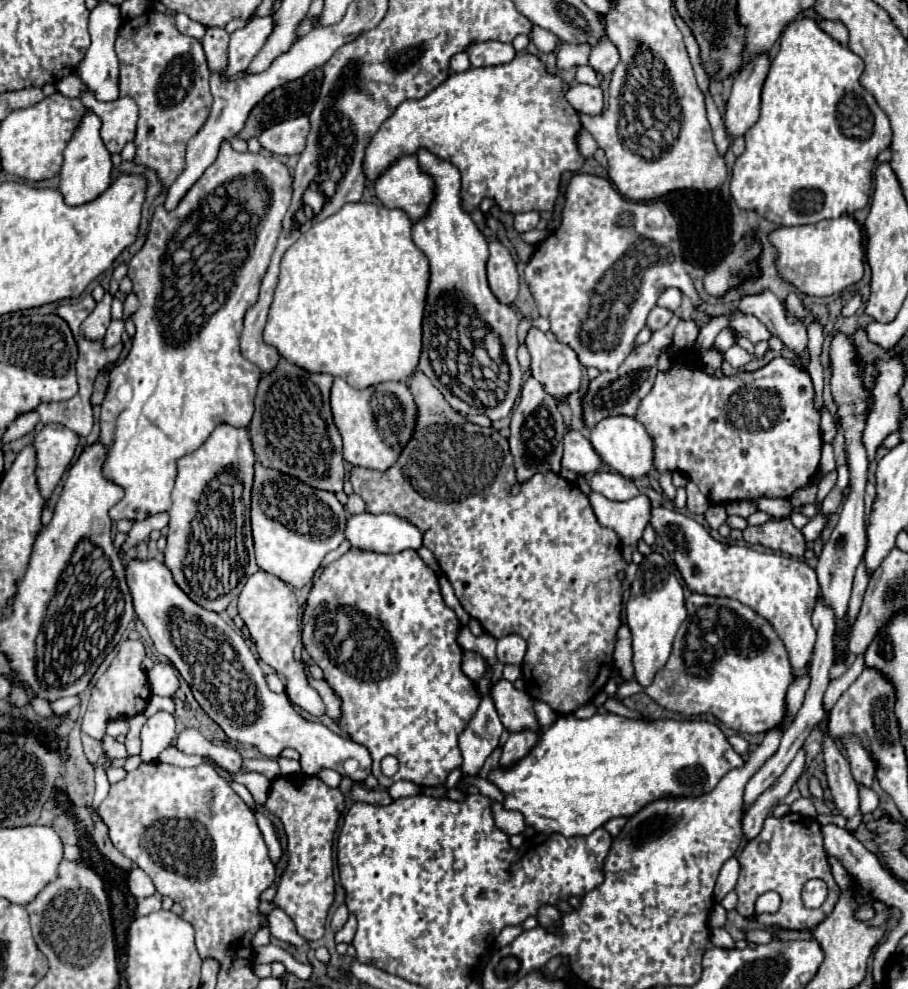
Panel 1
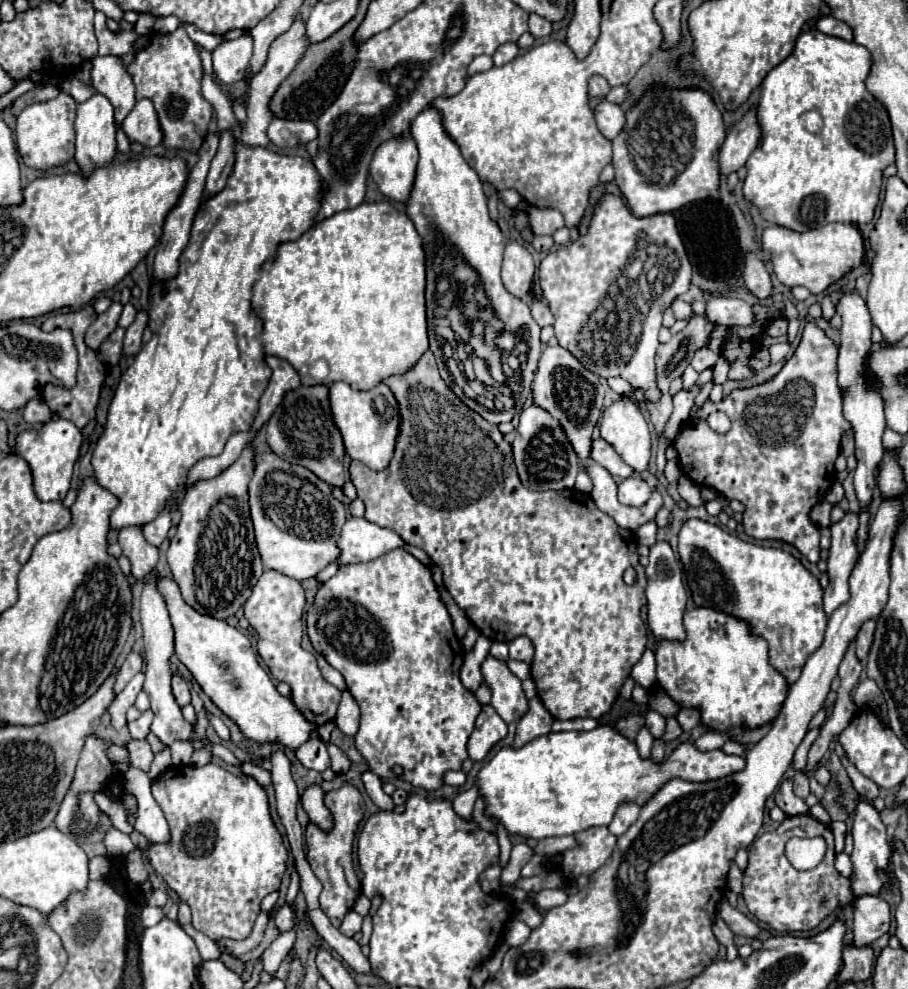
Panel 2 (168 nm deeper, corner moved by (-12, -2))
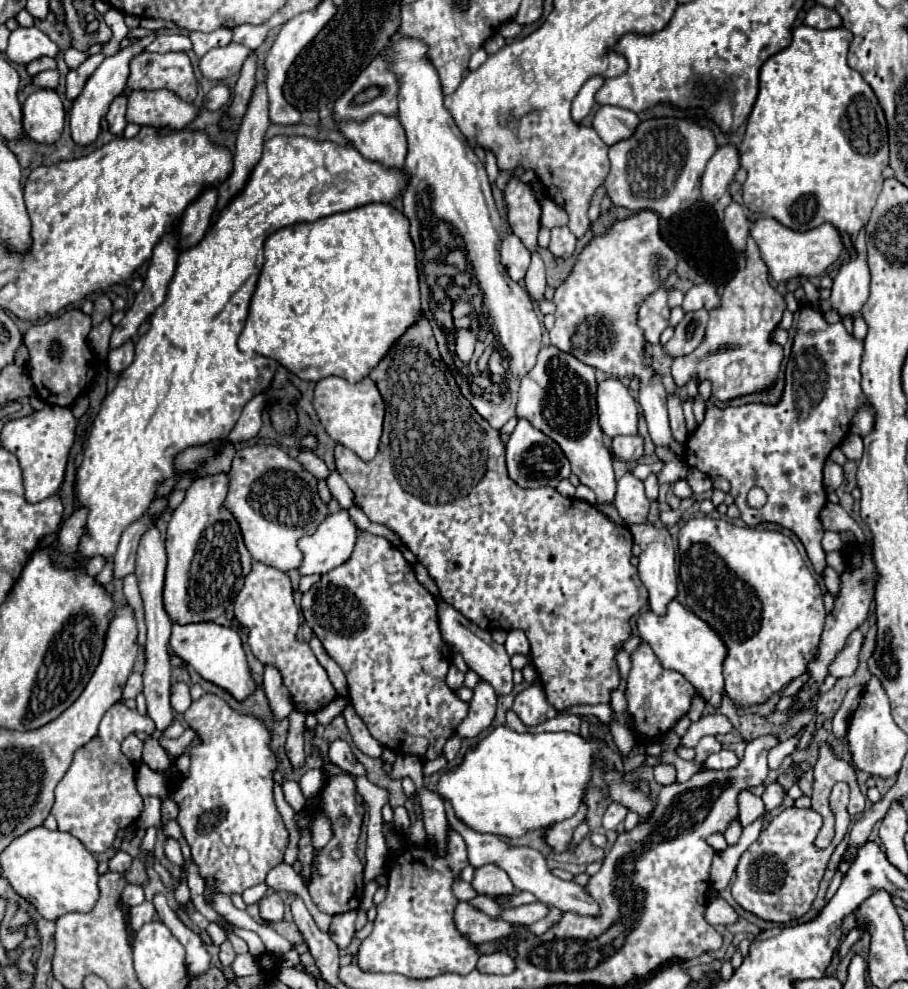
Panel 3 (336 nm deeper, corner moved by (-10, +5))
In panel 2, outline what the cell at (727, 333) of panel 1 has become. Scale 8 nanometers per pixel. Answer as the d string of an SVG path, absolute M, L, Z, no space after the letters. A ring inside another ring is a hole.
M718 358L718 364L714 366L714 374L712 374L712 382L714 384L724 384L728 378L728 362L724 358Z

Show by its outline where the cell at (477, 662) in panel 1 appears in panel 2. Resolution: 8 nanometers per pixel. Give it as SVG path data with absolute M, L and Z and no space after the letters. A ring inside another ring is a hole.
M480 636L474 650L470 654L466 654L466 660L464 660L462 670L460 670L460 680L462 680L464 688L470 692L476 692L478 686L482 684L480 664L488 656L488 650L490 650L490 640L486 636Z

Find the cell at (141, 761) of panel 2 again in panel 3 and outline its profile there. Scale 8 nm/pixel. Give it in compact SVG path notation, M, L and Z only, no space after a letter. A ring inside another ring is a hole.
M148 737L144 741L144 751L142 751L142 761L154 769L154 771L162 771L166 773L172 767L172 759L168 757L168 753L160 747L156 737Z

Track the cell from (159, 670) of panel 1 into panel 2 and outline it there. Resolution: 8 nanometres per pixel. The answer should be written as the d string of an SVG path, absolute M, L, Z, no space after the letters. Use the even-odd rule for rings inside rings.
M180 676L172 678L172 690L174 690L174 698L176 698L178 706L190 704L190 688L188 688L188 684Z

